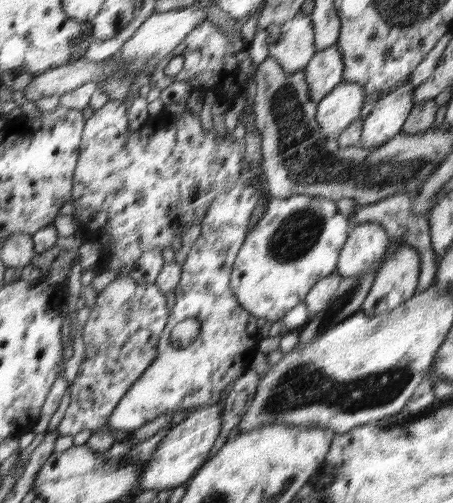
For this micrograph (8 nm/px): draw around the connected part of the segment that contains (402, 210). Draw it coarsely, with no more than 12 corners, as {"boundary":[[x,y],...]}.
{"boundary":[[393,195],[355,205],[349,233],[380,224],[415,248],[421,260],[416,293],[435,283],[437,258],[430,226],[411,213],[412,197]]}

